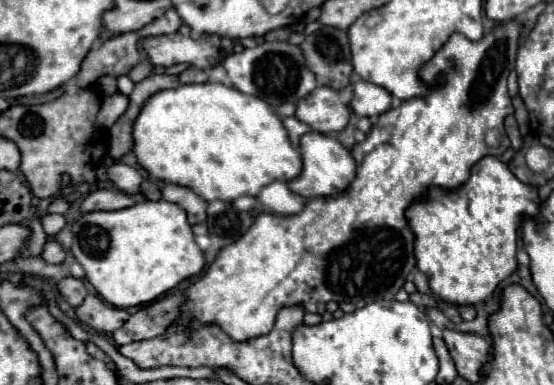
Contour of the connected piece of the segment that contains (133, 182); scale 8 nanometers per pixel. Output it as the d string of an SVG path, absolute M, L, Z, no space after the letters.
M115 161L113 165L107 167L107 177L123 193L137 193L139 185L143 181L137 169L133 169L133 167L129 167L129 165L121 163L121 161Z

